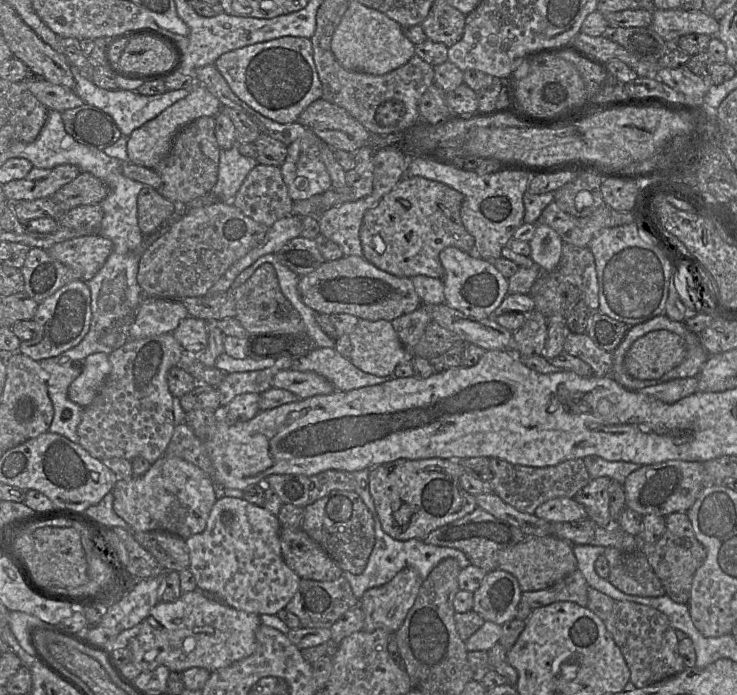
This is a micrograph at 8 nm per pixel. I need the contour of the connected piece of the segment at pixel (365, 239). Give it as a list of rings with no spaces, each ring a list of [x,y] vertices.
[[[421,176],[404,177],[375,207],[366,211],[360,228],[363,257],[379,269],[398,277],[425,275],[442,279],[445,270],[440,253],[446,247],[454,247],[451,241],[466,241],[475,248],[475,239],[461,220],[462,202],[463,194],[444,183]]]

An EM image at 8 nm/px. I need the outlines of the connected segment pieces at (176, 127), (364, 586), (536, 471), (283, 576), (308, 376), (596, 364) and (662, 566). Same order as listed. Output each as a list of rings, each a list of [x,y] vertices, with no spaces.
[[[196,81],[187,96],[167,107],[157,117],[147,121],[128,136],[128,161],[133,164],[155,169],[161,160],[166,157],[176,134],[183,127],[202,116],[215,117],[220,111],[221,106],[221,102],[204,85]]]
[[[362,470],[359,472],[350,472],[354,474],[356,481],[355,492],[363,500],[374,521],[375,544],[369,556],[367,565],[363,573],[359,575],[351,574],[350,572],[343,572],[343,575],[349,582],[354,596],[360,600],[363,594],[371,588],[379,587],[389,582],[399,571],[404,568],[413,568],[417,571],[420,578],[425,580],[430,572],[442,561],[446,559],[455,559],[460,568],[466,568],[471,565],[468,558],[463,552],[454,548],[434,546],[426,544],[422,540],[410,539],[407,541],[399,541],[391,538],[386,534],[381,527],[379,516],[377,514],[373,499],[369,492],[369,470]]]
[[[498,458],[489,459],[493,472],[493,493],[520,512],[535,514],[538,506],[554,498],[573,498],[591,480],[583,459],[573,459],[555,466],[530,467],[511,464]]]
[[[221,497],[214,503],[203,532],[187,538],[189,570],[197,589],[216,594],[238,610],[276,615],[297,592],[301,578],[284,562],[280,545],[281,525],[264,507],[243,498]]]
[[[281,370],[273,378],[273,387],[288,390],[306,399],[316,395],[327,395],[336,391],[325,377],[312,371]]]
[[[568,333],[564,342],[564,351],[589,364],[596,377],[612,375],[613,355],[598,347],[586,334]]]
[[[684,512],[671,513],[665,517],[666,529],[662,537],[655,543],[641,544],[641,551],[660,580],[665,595],[674,602],[687,604],[690,599],[692,580],[697,569],[706,558],[706,550],[696,539],[692,524]]]

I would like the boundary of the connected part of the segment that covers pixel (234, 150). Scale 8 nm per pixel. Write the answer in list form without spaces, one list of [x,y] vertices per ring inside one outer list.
[[[235,144],[230,149],[221,149],[218,165],[218,179],[211,192],[217,199],[223,202],[232,202],[246,176],[257,164],[257,159],[243,156],[239,152],[238,144]]]

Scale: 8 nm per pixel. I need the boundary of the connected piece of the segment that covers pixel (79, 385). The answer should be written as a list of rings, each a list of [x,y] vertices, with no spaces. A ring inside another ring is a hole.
[[[90,354],[82,362],[80,375],[70,384],[68,398],[83,408],[89,406],[101,390],[110,371],[111,364],[107,354]]]

